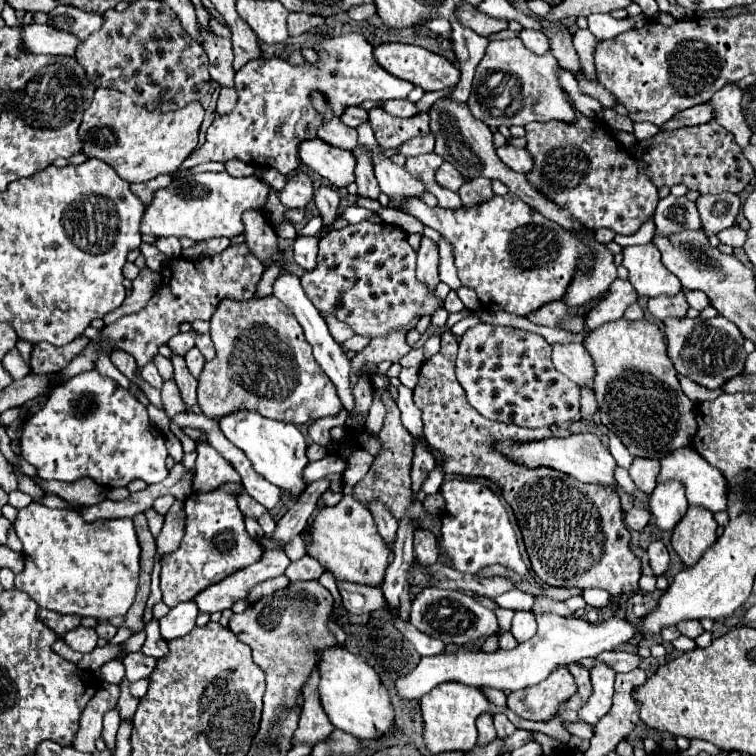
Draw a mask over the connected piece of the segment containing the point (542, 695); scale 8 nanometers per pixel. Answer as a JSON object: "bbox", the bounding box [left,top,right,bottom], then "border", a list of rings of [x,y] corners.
{"bbox":[508,667,576,721],"border":[[[558,667],[542,683],[510,693],[508,709],[512,709],[522,719],[546,721],[552,719],[558,711],[558,705],[570,699],[574,693],[576,693],[576,683],[570,669]]]}

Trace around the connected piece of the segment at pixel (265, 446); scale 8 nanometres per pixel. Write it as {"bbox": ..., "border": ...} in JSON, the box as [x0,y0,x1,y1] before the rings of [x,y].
{"bbox":[218,411,306,495],"border":[[[234,411],[232,415],[224,415],[218,419],[220,429],[224,435],[246,453],[246,457],[252,461],[254,469],[264,475],[270,483],[278,485],[282,491],[290,495],[298,495],[304,491],[304,481],[302,481],[302,469],[306,467],[306,439],[298,431],[296,425],[284,423],[284,421],[274,421],[258,411]]]}

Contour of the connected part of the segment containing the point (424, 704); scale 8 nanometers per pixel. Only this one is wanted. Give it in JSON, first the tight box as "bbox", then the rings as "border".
{"bbox":[420,683,490,755],"border":[[[444,683],[434,687],[420,699],[422,719],[424,719],[424,743],[432,755],[440,755],[446,751],[470,751],[476,745],[478,731],[476,719],[484,711],[490,709],[488,699],[482,695],[478,687],[470,687],[464,683]]]}

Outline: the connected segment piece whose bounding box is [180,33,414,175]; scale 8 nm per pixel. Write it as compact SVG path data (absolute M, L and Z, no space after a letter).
M360 33L338 35L316 45L320 61L316 65L304 63L292 67L284 59L254 59L246 63L238 75L238 103L232 113L216 117L216 121L206 131L206 143L194 151L180 169L196 167L204 161L226 163L230 159L240 159L244 163L256 163L262 167L274 167L282 175L288 175L298 167L298 143L312 139L322 115L312 107L308 95L310 91L320 91L332 111L340 115L348 105L360 105L362 101L388 101L406 99L414 89L412 83L400 81L398 77L384 71L374 55L372 45Z

